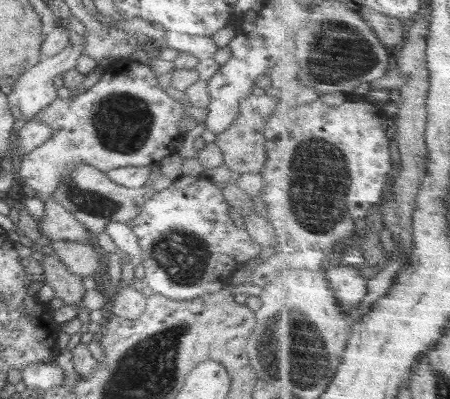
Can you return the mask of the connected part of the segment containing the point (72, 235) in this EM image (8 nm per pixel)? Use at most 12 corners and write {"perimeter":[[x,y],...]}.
{"perimeter":[[53,199],[38,222],[52,243],[89,244],[92,233]]}

